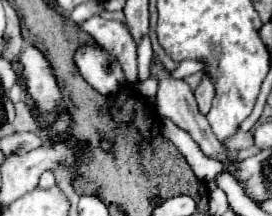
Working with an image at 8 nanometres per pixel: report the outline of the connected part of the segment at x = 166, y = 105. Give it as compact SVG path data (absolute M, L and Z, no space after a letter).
M154 56L154 58L152 58L150 74L158 80L158 94L156 94L156 110L158 110L158 114L160 114L162 118L172 120L172 122L174 122L174 124L178 124L180 128L188 130L188 132L192 134L192 138L198 142L198 146L202 148L202 152L204 152L206 156L216 158L216 160L224 160L224 158L226 158L224 146L218 142L218 138L214 138L214 134L212 134L212 130L210 130L210 124L208 124L206 116L198 110L192 88L190 88L184 80L174 78L174 76L164 68L164 64L160 62L160 58L158 58L158 56Z

